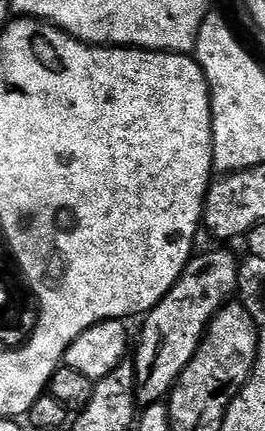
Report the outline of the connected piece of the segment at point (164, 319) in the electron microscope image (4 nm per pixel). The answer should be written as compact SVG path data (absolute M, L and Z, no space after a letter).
M216 248L220 249L214 250L213 253L197 252L174 283L174 287L170 287L164 298L143 318L144 326L140 329L140 338L137 341L135 338L134 356L131 358L137 406L158 405L167 398L190 359L194 359L200 341L208 330L208 324L212 322L220 306L225 304L226 299L231 298L228 296L235 291L236 280L240 277L240 265L234 254L224 250L227 248Z

